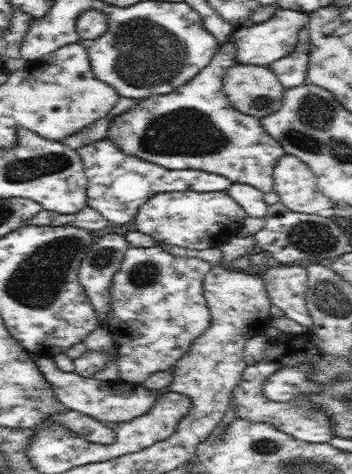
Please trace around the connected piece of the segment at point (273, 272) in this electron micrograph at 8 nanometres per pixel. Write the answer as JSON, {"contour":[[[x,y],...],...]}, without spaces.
{"contour":[[[270,264],[263,279],[271,304],[282,309],[288,318],[310,329],[313,318],[306,306],[307,269],[300,265]]]}

